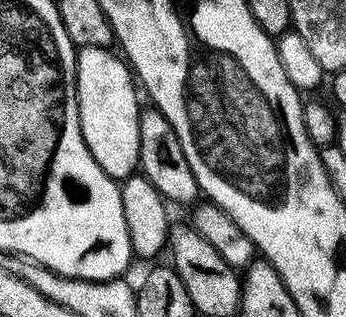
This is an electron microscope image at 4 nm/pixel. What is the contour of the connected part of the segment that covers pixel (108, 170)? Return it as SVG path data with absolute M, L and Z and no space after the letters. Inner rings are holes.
M83 49L78 52L77 102L81 108L83 139L91 155L95 155L95 163L99 163L106 175L118 183L134 176L141 164L143 105L137 102L136 88L130 66L113 49Z

